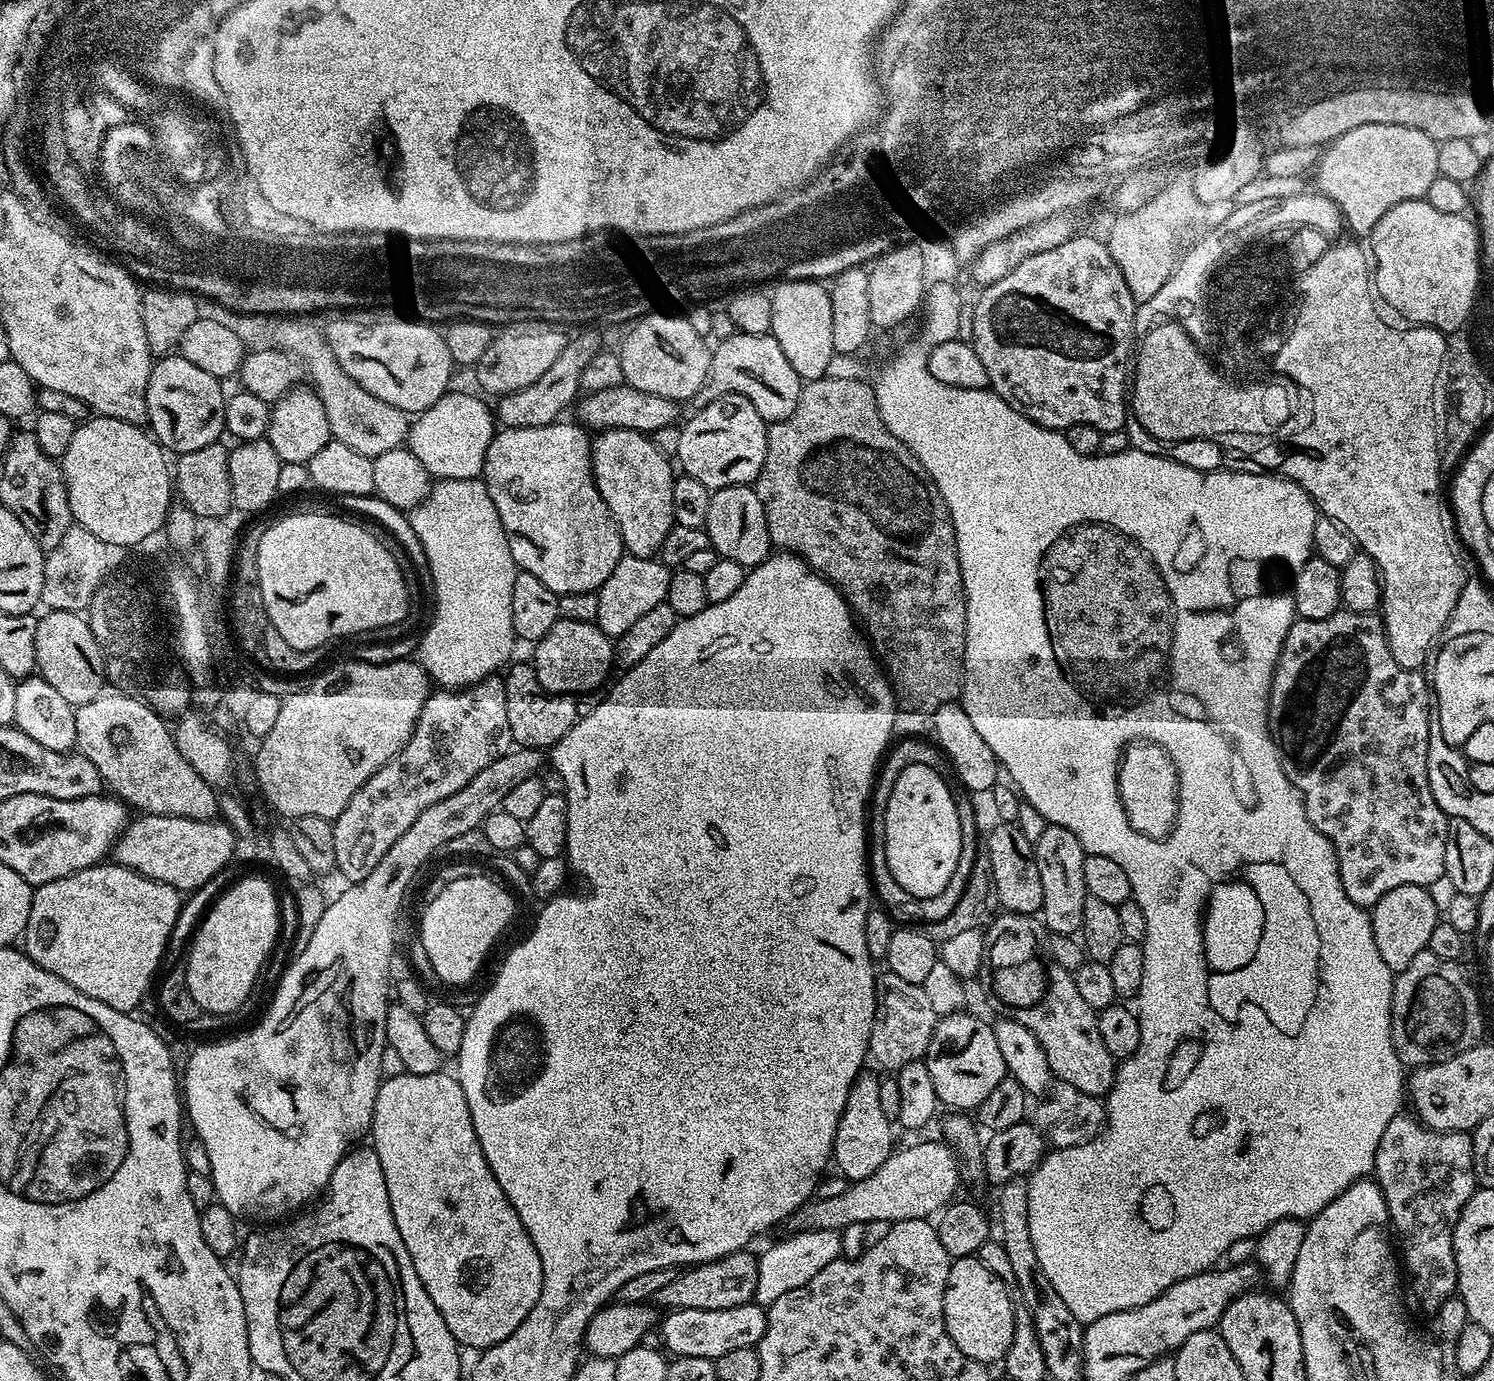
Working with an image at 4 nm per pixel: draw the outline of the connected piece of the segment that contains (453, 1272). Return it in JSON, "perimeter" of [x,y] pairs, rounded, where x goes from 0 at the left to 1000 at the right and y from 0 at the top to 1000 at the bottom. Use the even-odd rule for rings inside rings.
{"perimeter":[[[295,775],[290,778],[274,778],[270,776],[266,780],[261,780],[255,784],[253,795],[250,795],[250,807],[248,818],[248,831],[253,836],[253,841],[256,841],[256,850],[258,853],[258,862],[261,865],[261,876],[264,879],[264,885],[266,888],[266,894],[269,894],[269,899],[272,899],[272,908],[274,908],[274,914],[277,914],[277,920],[285,934],[288,937],[288,943],[296,951],[296,957],[301,963],[305,972],[311,977],[323,978],[330,976],[333,972],[341,969],[347,960],[357,949],[357,943],[363,937],[363,914],[360,911],[360,905],[357,905],[357,899],[355,899],[355,894],[352,894],[352,888],[349,888],[349,882],[344,876],[344,873],[339,867],[336,859],[333,859],[333,853],[328,847],[325,839],[323,836],[323,830],[320,827],[320,821],[317,818],[317,812],[315,807],[315,801],[312,798],[312,792],[309,792],[309,786],[305,778]]]}

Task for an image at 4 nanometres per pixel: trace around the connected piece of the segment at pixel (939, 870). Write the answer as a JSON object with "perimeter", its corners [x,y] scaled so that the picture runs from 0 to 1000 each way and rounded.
{"perimeter":[[[607,553],[600,562],[596,579],[592,588],[592,618],[593,628],[598,634],[598,639],[604,642],[606,649],[612,650],[625,650],[633,644],[636,636],[639,636],[639,630],[641,627],[641,621],[645,615],[644,598],[641,595],[640,576],[635,571],[630,560],[619,553]]]}

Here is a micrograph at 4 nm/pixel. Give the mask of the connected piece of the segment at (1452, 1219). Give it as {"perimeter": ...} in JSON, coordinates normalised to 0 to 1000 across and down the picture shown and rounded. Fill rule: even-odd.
{"perimeter":[[[947,807],[934,808],[930,815],[925,818],[920,854],[928,867],[929,885],[936,899],[938,918],[942,926],[942,924],[945,926],[946,937],[950,941],[952,946],[956,949],[964,947],[965,943],[975,935],[972,889],[989,860],[985,822],[960,820],[954,817]]]}

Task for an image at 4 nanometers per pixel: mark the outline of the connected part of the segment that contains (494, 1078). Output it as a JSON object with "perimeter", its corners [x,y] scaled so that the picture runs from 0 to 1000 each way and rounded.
{"perimeter":[[[356,736],[341,737],[339,743],[330,746],[327,752],[328,761],[327,768],[324,770],[324,797],[328,794],[347,794],[348,791],[359,789],[359,781],[361,775],[368,772],[369,755],[364,741]]]}

